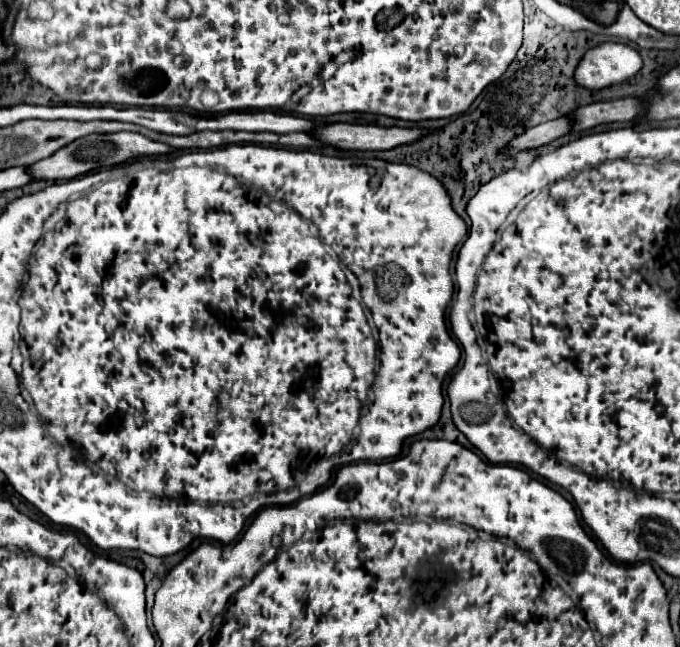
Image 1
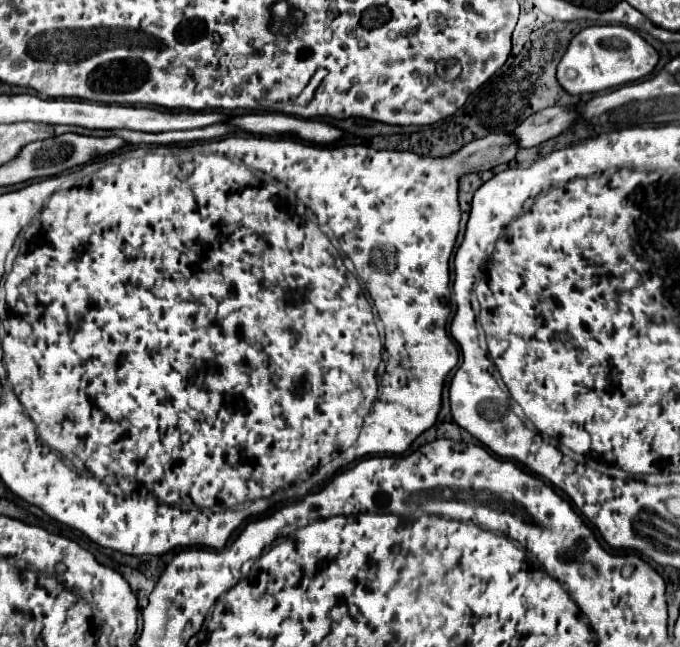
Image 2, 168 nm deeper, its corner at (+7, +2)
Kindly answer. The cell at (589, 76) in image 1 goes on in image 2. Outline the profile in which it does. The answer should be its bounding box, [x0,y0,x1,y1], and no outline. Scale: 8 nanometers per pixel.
[557,25,659,95]

